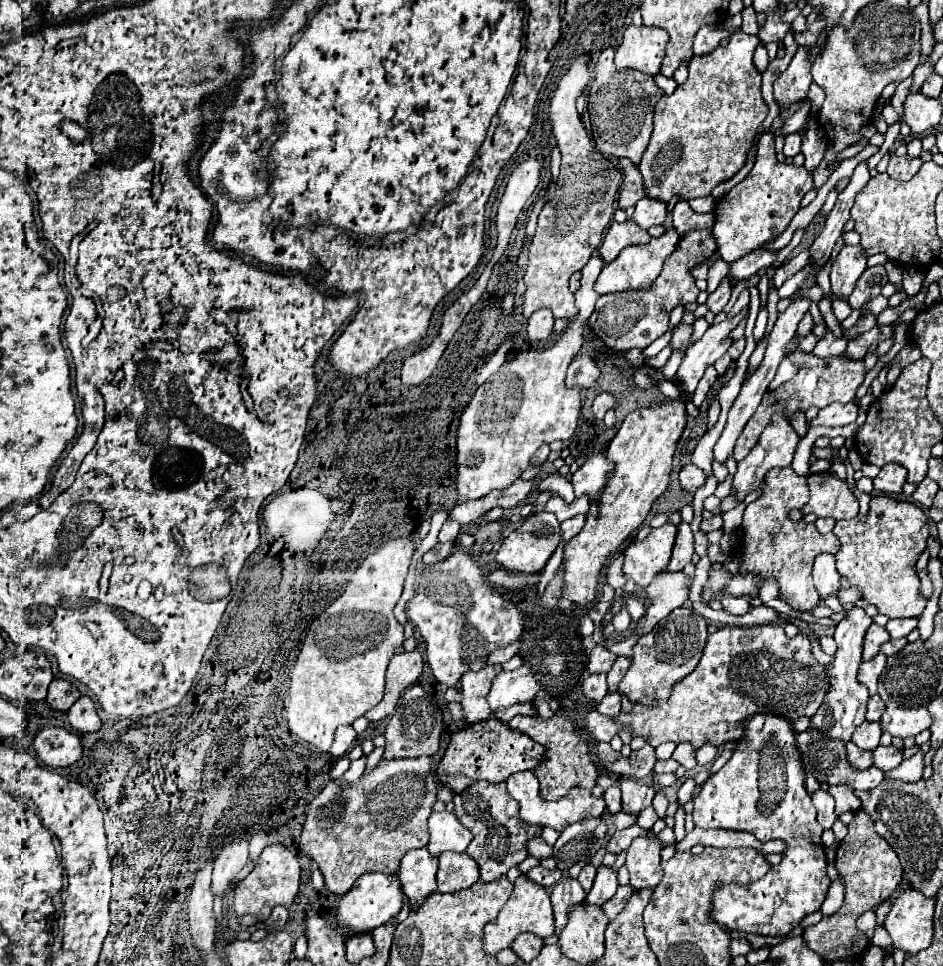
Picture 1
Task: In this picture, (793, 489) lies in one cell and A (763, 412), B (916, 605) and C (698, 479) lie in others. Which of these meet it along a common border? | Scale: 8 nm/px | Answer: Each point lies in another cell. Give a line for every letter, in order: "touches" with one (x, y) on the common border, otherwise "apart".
A: apart
B: touches (838, 540)
C: apart

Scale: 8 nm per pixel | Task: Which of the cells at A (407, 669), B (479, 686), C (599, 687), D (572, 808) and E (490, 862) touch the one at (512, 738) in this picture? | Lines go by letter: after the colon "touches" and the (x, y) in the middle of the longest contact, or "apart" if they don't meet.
A: apart
B: touches (479, 721)
C: apart
D: touches (519, 771)
E: touches (479, 780)

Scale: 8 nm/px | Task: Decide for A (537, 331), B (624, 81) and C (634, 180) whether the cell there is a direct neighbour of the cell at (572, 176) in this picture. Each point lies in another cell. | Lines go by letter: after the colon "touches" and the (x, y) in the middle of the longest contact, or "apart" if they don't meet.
A: touches (538, 310)
B: touches (596, 147)
C: touches (619, 186)

